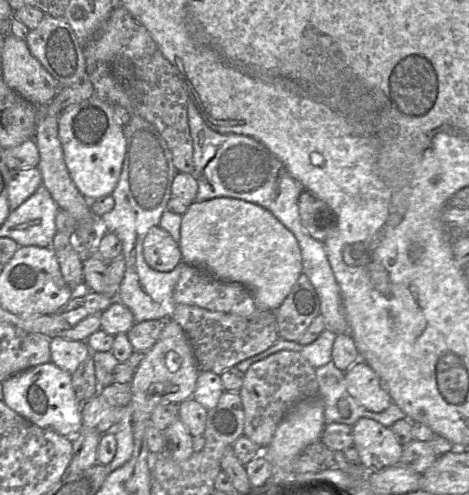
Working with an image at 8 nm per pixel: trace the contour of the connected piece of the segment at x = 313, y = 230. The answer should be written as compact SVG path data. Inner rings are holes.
M303 191L298 198L302 226L311 237L322 243L332 234L337 225L337 215L323 200L310 191Z

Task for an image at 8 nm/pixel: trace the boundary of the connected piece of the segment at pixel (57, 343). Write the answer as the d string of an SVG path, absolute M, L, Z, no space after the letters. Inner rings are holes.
M53 338L50 340L51 362L72 375L91 354L85 341Z

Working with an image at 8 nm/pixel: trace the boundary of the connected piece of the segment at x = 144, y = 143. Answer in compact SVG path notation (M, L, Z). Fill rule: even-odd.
M131 115L123 130L126 152L119 180L111 194L114 207L97 219L101 230L115 233L122 243L121 255L125 259L125 272L119 284L117 299L131 310L135 323L169 319L176 306L173 293L183 260L170 272L156 271L144 259L143 241L148 230L159 225L162 214L166 211L167 203L172 197L172 182L178 170L173 164L167 143L154 125L140 116Z

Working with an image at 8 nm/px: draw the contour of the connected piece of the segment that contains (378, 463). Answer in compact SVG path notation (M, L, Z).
M359 419L353 425L353 439L353 446L368 473L397 465L400 461L403 446L396 435L390 428L373 419Z

